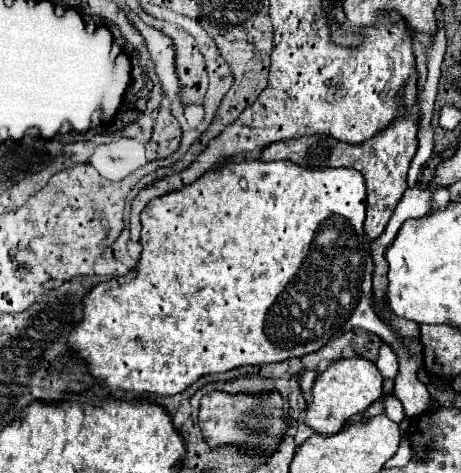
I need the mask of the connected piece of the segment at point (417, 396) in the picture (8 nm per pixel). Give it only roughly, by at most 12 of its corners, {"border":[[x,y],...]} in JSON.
{"border":[[398,354],[394,394],[406,416],[428,410],[430,394],[416,372],[422,360]]}

